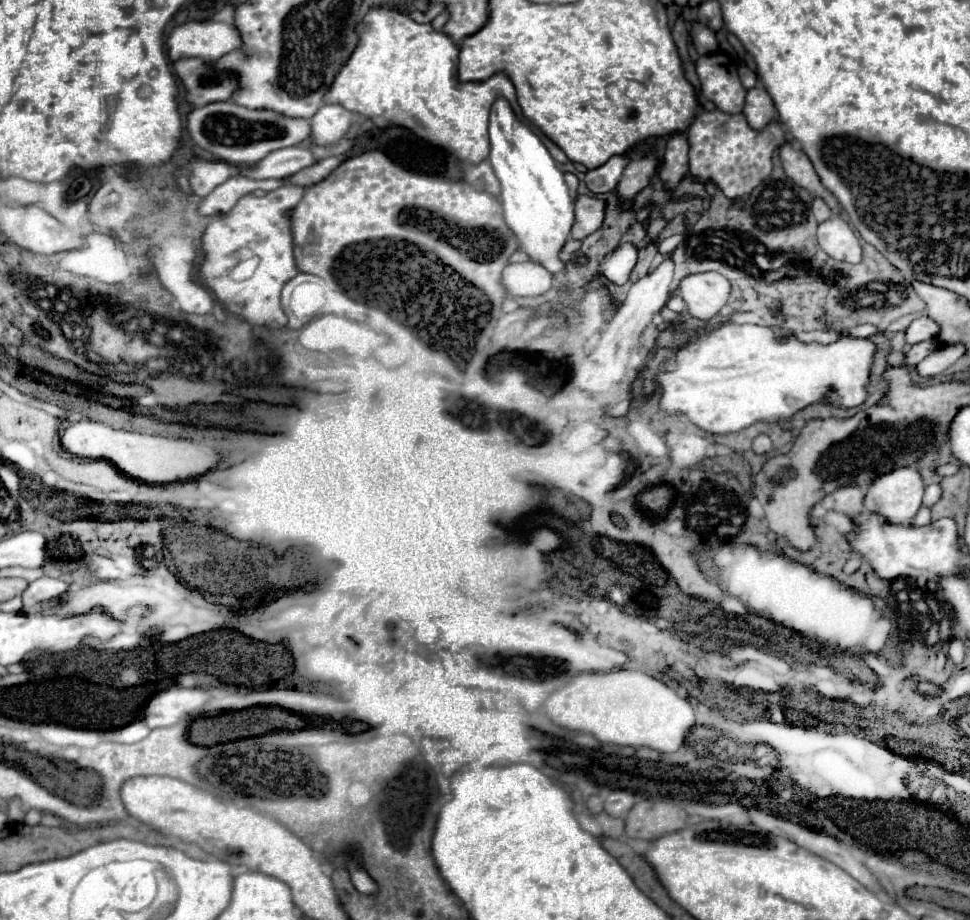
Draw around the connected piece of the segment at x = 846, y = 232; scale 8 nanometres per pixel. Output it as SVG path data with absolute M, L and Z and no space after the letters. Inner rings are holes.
M833 216L827 222L819 224L817 240L819 240L819 246L823 248L823 252L827 252L831 258L849 262L849 264L861 262L859 238L841 216Z

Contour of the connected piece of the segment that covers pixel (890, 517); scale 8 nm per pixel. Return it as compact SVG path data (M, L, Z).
M899 468L887 476L879 476L867 488L865 510L885 516L889 524L907 524L921 508L923 480L915 468Z

